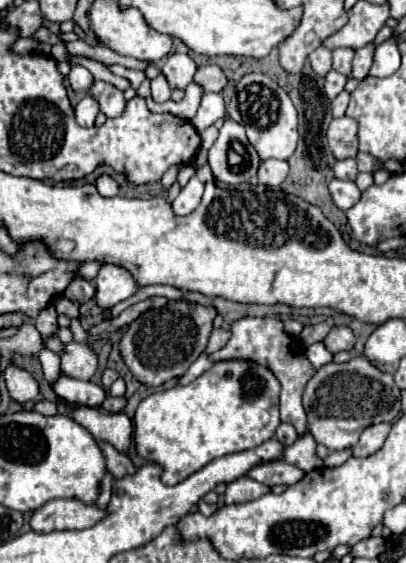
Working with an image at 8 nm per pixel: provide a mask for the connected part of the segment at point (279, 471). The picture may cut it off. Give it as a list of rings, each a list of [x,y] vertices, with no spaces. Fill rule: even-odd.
[[[269,460],[269,462],[261,462],[255,468],[251,468],[249,476],[261,484],[267,486],[275,486],[275,484],[297,484],[303,478],[303,470],[299,470],[297,466],[287,464],[285,460]]]

